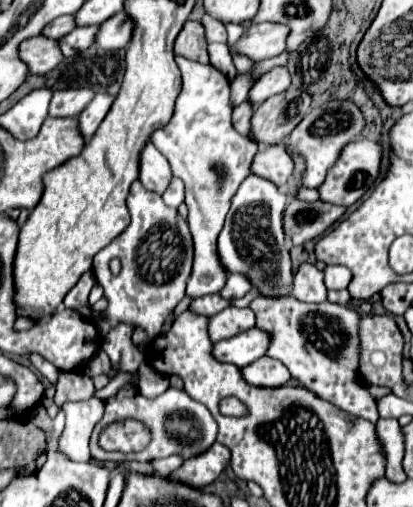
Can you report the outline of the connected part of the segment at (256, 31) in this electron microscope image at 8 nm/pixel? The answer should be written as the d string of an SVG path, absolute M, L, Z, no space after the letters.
M276 22L252 24L238 40L234 50L250 56L252 60L274 58L286 50L288 34L290 28L286 24L276 24Z

